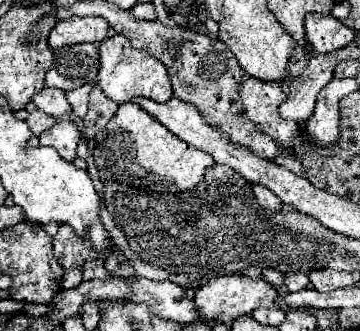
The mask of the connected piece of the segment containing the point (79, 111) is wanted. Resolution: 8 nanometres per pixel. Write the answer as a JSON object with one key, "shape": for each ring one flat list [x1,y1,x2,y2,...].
{"shape":[[84,85,84,87,78,87,78,89,72,89,72,91,66,91,66,99,70,101,72,105,72,113,76,117,84,117,86,115,86,109,88,109,88,93,90,93,92,85]]}

